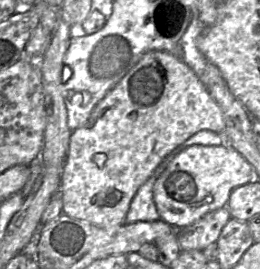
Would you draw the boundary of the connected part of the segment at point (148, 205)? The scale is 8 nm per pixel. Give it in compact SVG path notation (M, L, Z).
M169 157L160 163L149 179L140 186L132 199L129 211L126 215L127 224L138 221L157 221L160 219L153 196L153 187L159 176L164 172L174 158Z

